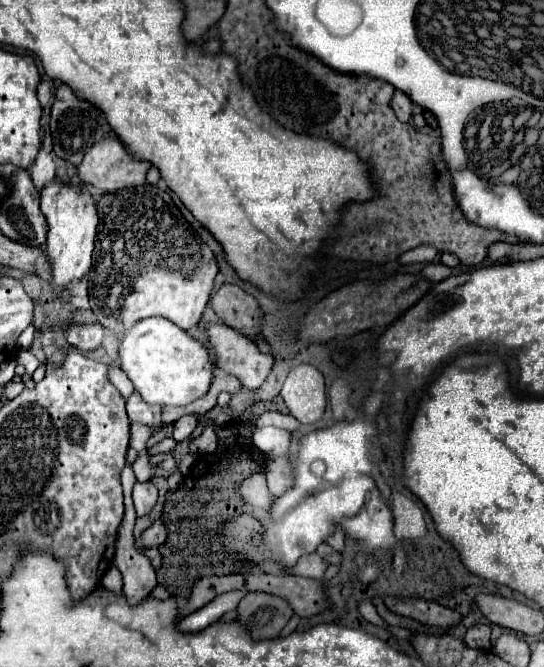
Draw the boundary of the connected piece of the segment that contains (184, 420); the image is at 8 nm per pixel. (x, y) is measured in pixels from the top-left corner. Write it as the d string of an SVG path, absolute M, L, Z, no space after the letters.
M193 415L181 417L181 419L173 425L173 439L175 439L177 443L181 443L183 439L191 437L191 433L195 431L195 427L197 427L197 419L195 419Z

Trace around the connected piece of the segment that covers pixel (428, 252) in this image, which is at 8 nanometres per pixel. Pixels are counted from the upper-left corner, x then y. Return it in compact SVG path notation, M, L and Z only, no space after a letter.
M419 245L403 255L403 263L429 263L437 255L437 249L433 245Z

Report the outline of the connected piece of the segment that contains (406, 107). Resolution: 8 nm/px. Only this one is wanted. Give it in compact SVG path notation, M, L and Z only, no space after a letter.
M395 91L395 95L393 95L393 99L391 99L391 109L395 111L395 115L397 115L397 119L399 121L403 121L403 123L407 123L409 119L411 119L411 109L413 109L413 101L403 93L403 91Z

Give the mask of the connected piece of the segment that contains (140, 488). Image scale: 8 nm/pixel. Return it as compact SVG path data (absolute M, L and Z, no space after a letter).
M137 481L133 487L133 503L135 503L137 517L149 515L153 505L157 503L157 487L151 481L147 481L147 483Z

